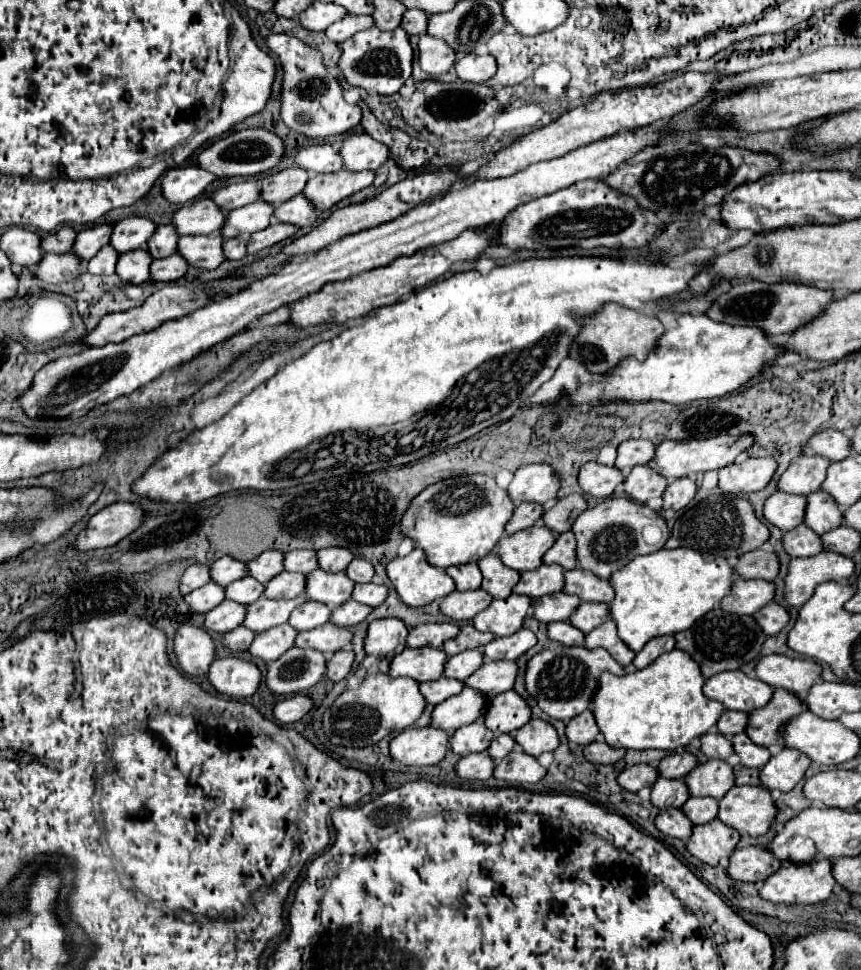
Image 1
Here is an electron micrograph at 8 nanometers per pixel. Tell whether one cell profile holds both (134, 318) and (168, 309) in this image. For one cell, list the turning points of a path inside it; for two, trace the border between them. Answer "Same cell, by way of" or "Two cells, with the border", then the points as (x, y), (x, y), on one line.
Same cell, by way of (152, 315)

